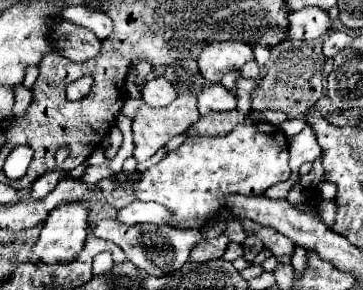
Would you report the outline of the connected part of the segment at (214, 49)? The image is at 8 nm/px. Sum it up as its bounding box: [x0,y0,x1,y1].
[197,41,253,83]

